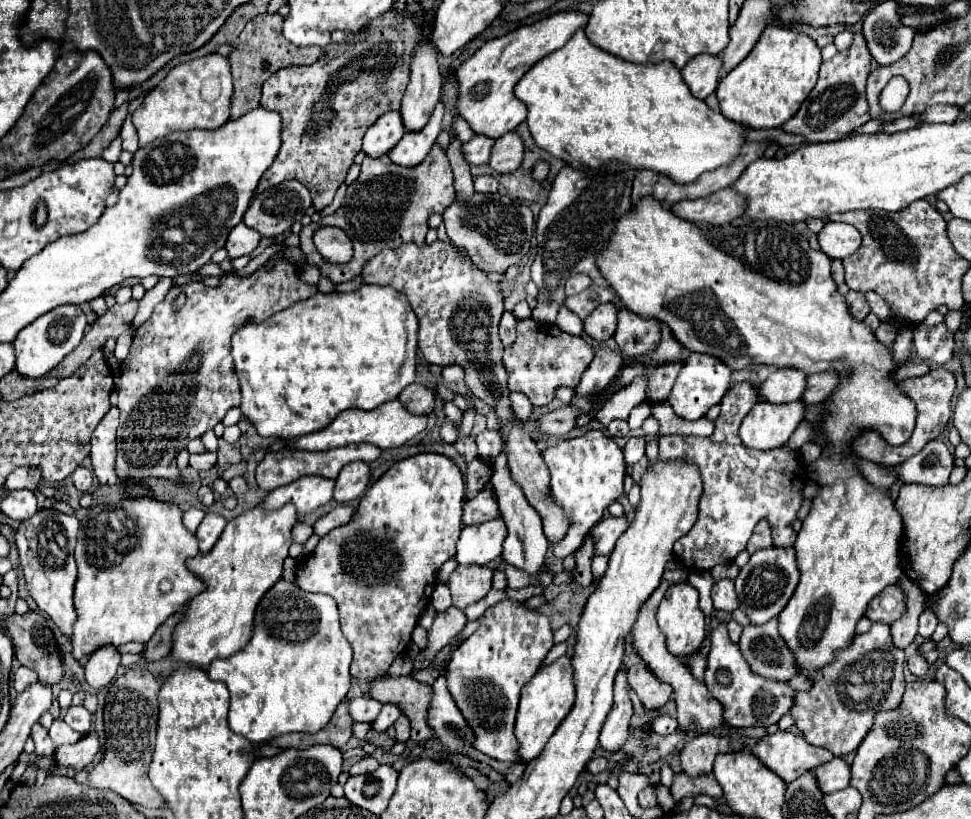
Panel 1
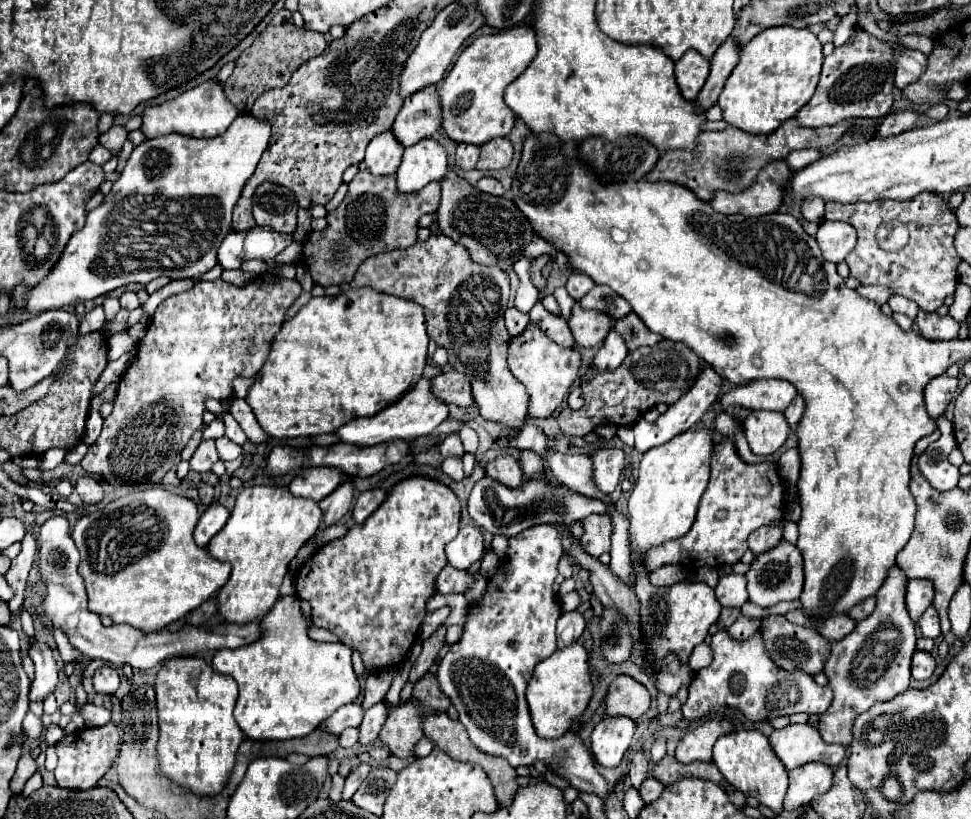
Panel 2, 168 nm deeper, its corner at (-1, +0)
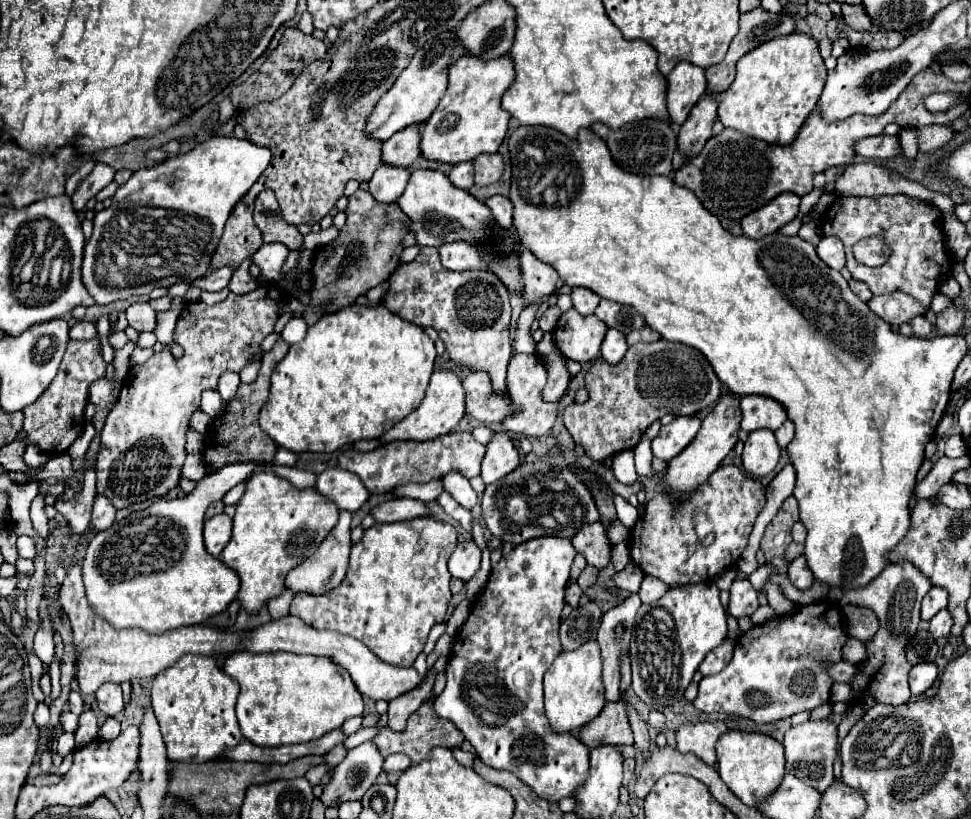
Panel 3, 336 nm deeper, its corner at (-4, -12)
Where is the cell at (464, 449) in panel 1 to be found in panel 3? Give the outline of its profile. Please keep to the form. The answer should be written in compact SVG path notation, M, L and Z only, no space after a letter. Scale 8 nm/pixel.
M420 248L414 262L400 266L392 278L390 278L390 290L384 294L382 304L402 316L404 320L420 326L430 326L438 332L438 336L444 340L446 350L450 358L460 364L468 366L470 370L488 370L492 378L492 386L496 392L502 392L506 388L506 366L510 362L512 344L510 344L510 294L506 286L488 270L464 270L454 272L446 270L440 264L436 248Z

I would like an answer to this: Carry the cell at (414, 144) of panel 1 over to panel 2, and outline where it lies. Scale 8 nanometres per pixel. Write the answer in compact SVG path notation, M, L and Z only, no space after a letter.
M429 138L405 148L397 170L397 190L417 192L433 180L443 180L447 174L447 154L443 146Z

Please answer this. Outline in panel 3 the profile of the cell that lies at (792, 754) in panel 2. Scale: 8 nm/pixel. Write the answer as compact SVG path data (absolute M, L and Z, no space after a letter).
M808 720L804 724L790 726L782 744L786 750L786 770L814 786L814 790L828 790L828 786L834 782L832 766L838 752L838 726L830 720Z

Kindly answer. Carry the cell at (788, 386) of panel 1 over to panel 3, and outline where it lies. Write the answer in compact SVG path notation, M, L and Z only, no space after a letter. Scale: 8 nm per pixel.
M742 396L742 430L754 432L760 428L778 430L778 426L788 418L786 410L780 404L766 396Z

